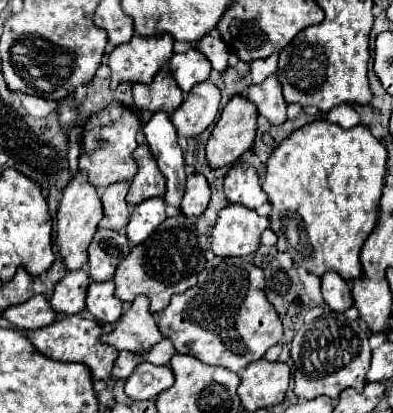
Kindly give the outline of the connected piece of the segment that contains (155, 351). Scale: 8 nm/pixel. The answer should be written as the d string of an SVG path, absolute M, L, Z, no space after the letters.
M162 340L160 344L156 344L152 348L152 352L148 354L148 362L154 362L154 364L168 364L172 354L176 354L174 346L170 340Z

